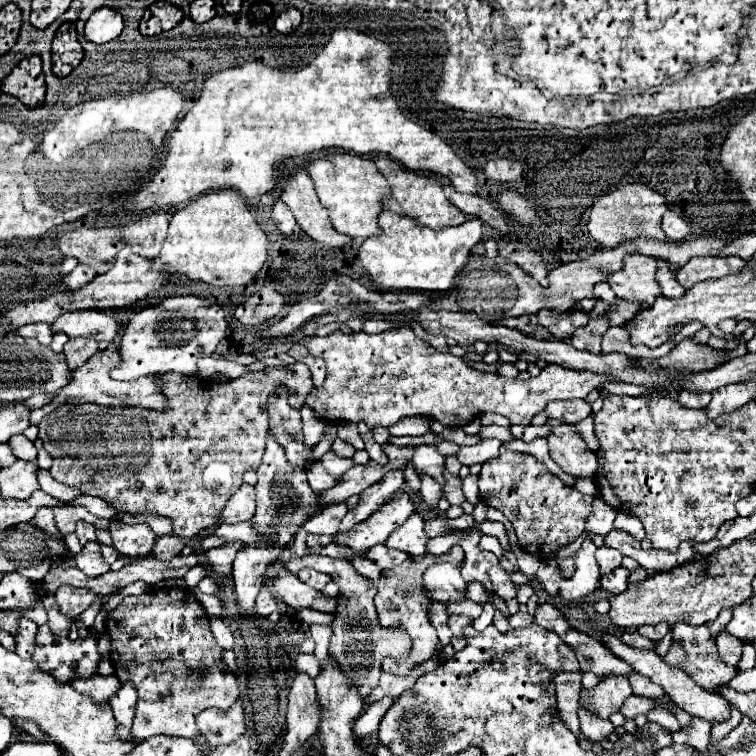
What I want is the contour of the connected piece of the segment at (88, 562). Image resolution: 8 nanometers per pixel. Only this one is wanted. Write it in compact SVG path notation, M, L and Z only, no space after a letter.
M88 542L84 546L84 550L78 556L74 556L74 562L88 578L102 576L102 574L106 574L110 570L110 564L104 560L98 542Z

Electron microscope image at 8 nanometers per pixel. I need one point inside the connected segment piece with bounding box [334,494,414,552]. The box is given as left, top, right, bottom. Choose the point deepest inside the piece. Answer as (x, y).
(375, 530)

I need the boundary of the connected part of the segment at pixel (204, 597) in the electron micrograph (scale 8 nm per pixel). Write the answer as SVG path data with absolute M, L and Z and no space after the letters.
M192 590L192 592L200 600L200 604L206 608L208 618L224 618L224 614L222 614L222 600L218 596L208 596L208 594L202 594L200 590Z

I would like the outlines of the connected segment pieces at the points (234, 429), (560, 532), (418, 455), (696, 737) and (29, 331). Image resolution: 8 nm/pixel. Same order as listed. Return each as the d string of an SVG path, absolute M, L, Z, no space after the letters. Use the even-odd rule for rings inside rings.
M302 362L266 368L260 374L246 374L228 382L214 382L198 376L182 376L170 372L158 378L162 380L162 392L168 398L166 412L154 412L134 406L106 408L98 404L62 404L38 424L40 440L44 442L44 448L52 454L52 458L66 458L66 462L56 462L50 468L50 474L58 482L62 480L62 484L74 486L82 494L98 496L116 510L140 512L150 508L160 516L172 520L172 530L176 536L192 538L200 530L208 528L212 524L212 518L220 514L226 500L240 488L242 474L246 470L258 468L268 436L266 398L274 392L274 388L286 386L291 395L291 405L297 405L298 407L293 408L301 409L314 384L308 366ZM176 440L178 444L182 444L182 452L186 452L186 460L184 464L180 464L178 476L174 476L174 470L168 464L168 460L174 460ZM144 442L150 452L154 452L154 460L158 460L158 466L152 460L148 462L148 456L144 456Z
M502 448L500 458L482 464L478 488L482 502L498 508L512 522L520 548L544 562L552 560L556 550L572 544L582 534L594 500L594 496L586 496L574 488L568 488L534 456L506 448Z
M422 444L414 448L414 458L412 458L412 466L416 470L418 476L426 474L430 478L434 478L438 484L446 484L444 480L444 460L446 456L442 456L434 444Z
M692 718L690 724L674 736L674 742L678 742L678 744L690 744L690 746L698 748L698 750L704 754L704 750L706 750L706 746L708 746L710 726L712 726L712 724L706 722L706 720Z
M38 322L38 324L26 324L26 326L18 328L18 334L20 334L20 336L28 336L28 338L36 338L40 344L46 344L46 346L52 342L50 326L44 324L44 322Z

